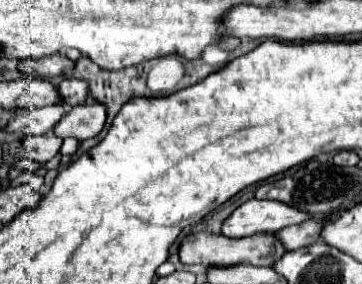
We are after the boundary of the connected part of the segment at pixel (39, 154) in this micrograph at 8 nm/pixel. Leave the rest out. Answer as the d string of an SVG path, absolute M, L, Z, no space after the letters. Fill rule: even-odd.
M54 135L30 136L22 140L22 146L28 158L36 163L46 163L58 155L62 139Z

